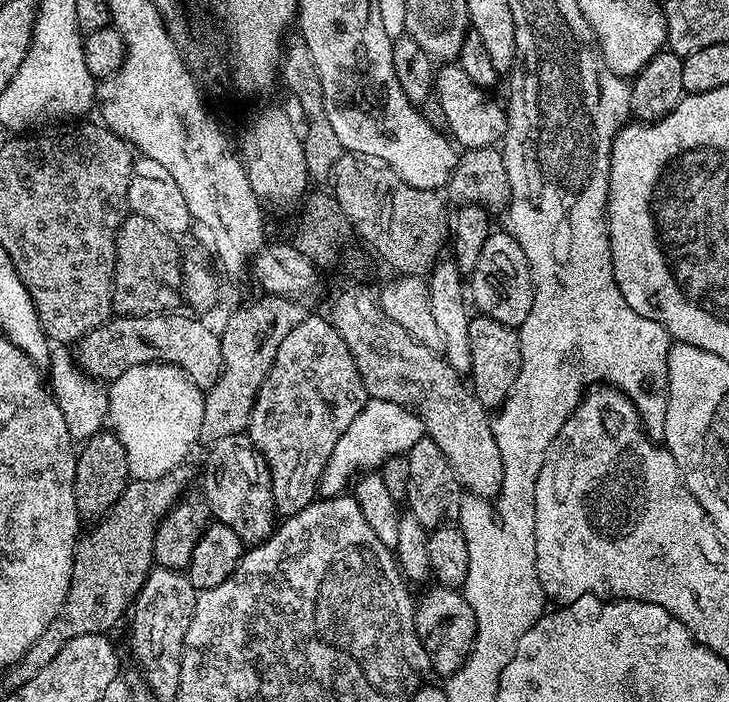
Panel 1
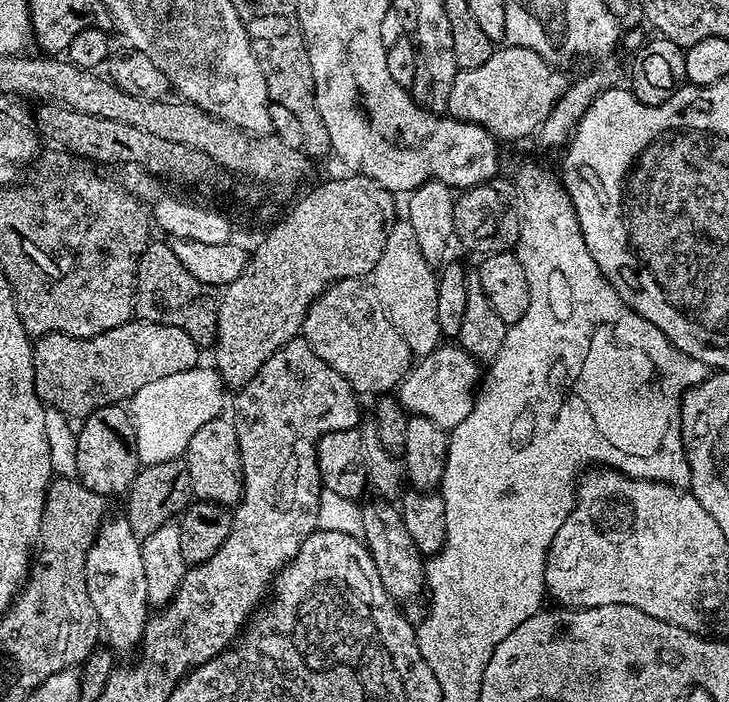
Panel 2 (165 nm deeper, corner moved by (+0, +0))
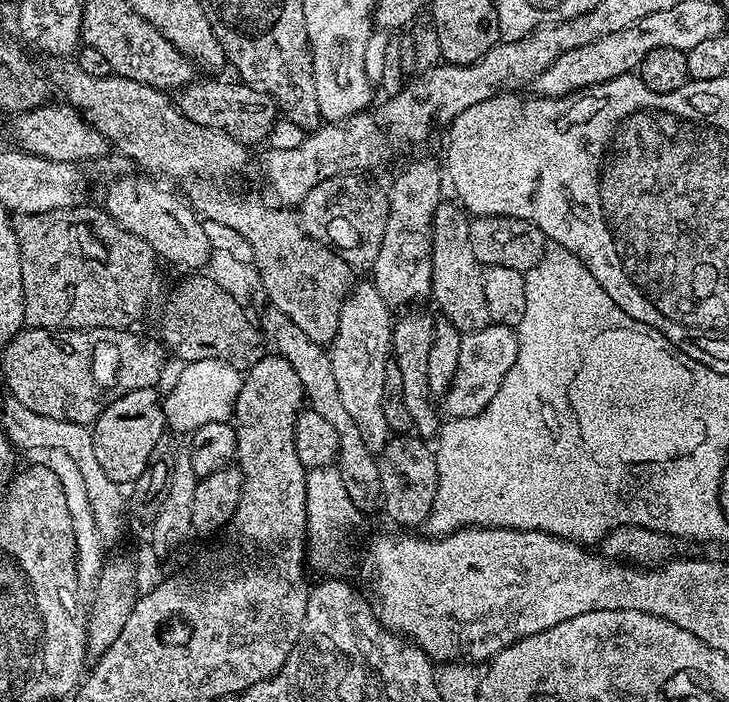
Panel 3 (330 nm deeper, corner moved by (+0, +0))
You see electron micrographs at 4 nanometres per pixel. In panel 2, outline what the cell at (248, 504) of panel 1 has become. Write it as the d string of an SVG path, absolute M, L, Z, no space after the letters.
M227 415L215 416L206 426L201 426L190 438L188 450L182 459L188 467L192 495L196 500L205 500L225 506L235 506L244 496L244 475L238 450L238 434L235 423Z

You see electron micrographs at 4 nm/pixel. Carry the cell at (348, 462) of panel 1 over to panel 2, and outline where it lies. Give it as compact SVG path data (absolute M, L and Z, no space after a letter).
M444 342L428 356L419 357L408 369L398 385L398 399L405 412L430 418L430 422L451 430L470 414L481 376L481 365L466 349L452 342Z

